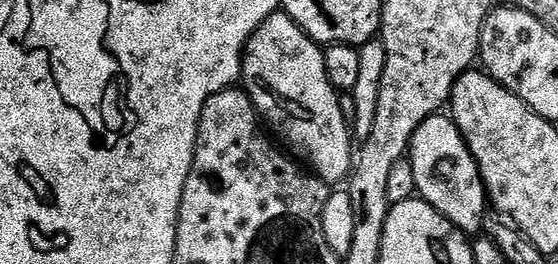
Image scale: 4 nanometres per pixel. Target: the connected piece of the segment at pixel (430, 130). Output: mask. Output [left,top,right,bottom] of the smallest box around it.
[409,114,489,236]

